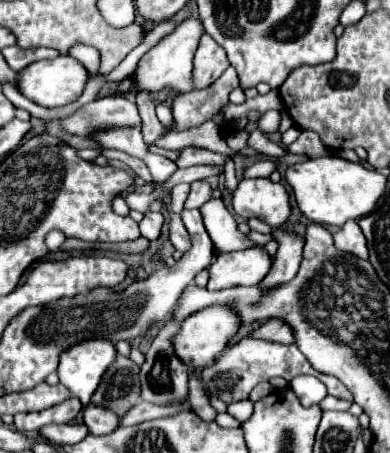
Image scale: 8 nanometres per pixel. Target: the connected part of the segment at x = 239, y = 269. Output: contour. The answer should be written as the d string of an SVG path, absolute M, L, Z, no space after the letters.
M262 246L220 254L208 268L208 290L226 290L230 286L256 286L270 272L272 256Z

